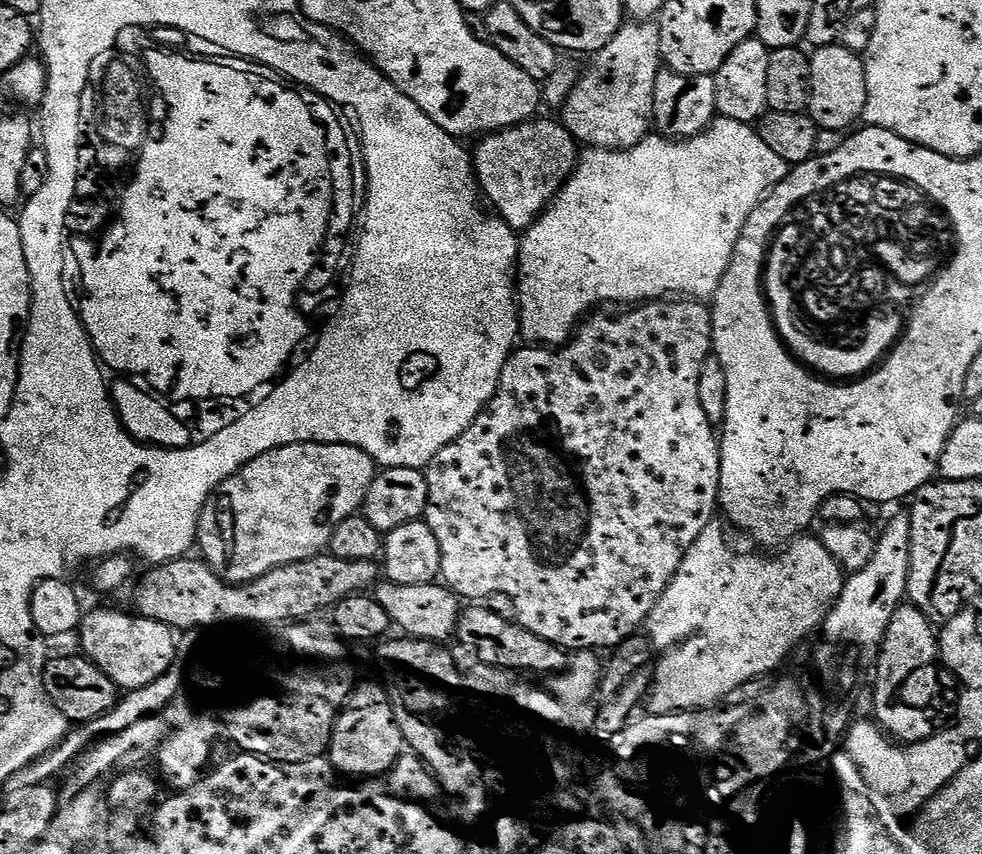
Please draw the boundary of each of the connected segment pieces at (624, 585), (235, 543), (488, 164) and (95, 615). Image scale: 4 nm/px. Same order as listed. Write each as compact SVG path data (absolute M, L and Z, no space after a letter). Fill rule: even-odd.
M661 298L661 299L659 299L659 300L657 300L657 301L655 301L655 302L645 302L645 303L643 303L643 304L641 304L641 305L639 305L639 306L632 306L632 307L629 307L629 308L628 308L628 309L627 309L627 310L624 310L624 311L621 311L621 312L624 312L624 313L622 313L622 314L621 314L621 316L596 316L596 315L600 315L600 314L592 314L592 315L589 315L589 316L588 316L588 317L587 317L587 319L585 319L585 320L584 320L584 321L583 321L583 323L581 323L581 324L580 324L580 325L579 325L579 327L577 327L577 328L576 328L576 329L575 329L575 332L574 332L574 336L575 336L575 338L572 338L572 339L569 339L569 341L568 341L568 343L567 343L567 344L565 344L565 345L563 345L563 346L560 346L560 347L557 347L557 348L555 348L555 347L552 347L552 346L524 346L524 347L528 347L528 348L523 348L523 346L520 346L520 347L517 347L517 348L516 348L516 349L515 349L515 351L513 351L513 353L512 353L512 355L511 355L511 356L509 356L509 357L508 357L508 361L507 361L507 362L506 362L506 366L505 366L505 367L504 367L504 369L503 369L503 370L502 370L502 378L501 378L501 379L500 379L500 381L499 381L499 382L498 382L498 390L497 390L497 391L496 391L496 392L495 392L495 394L494 394L494 395L492 395L492 401L491 401L491 402L489 402L489 404L488 404L488 406L487 406L487 408L485 408L485 409L484 409L484 411L482 411L482 412L480 412L480 413L479 413L479 414L478 414L478 418L477 418L477 419L476 419L476 420L475 420L475 422L474 422L474 423L473 423L473 424L472 424L472 425L471 425L471 426L470 426L470 427L468 427L468 428L467 428L467 429L466 429L466 431L465 431L465 432L464 432L464 433L463 433L463 434L462 434L462 435L461 435L461 436L459 436L459 437L458 437L458 438L454 438L454 442L450 442L450 443L449 443L449 444L447 444L447 445L446 445L446 446L442 446L442 450L438 450L438 454L434 454L434 458L433 458L433 459L432 459L432 461L431 461L431 462L429 462L429 463L428 463L428 467L427 467L427 469L426 469L426 475L427 475L427 477L428 477L428 505L427 505L427 506L426 506L426 510L425 510L425 511L424 511L424 515L423 515L423 519L424 519L424 520L425 520L425 521L426 521L426 523L428 523L428 525L429 525L429 526L430 526L430 530L431 530L431 531L432 531L432 533L433 533L433 534L434 534L434 538L438 538L438 550L439 550L439 551L440 551L440 576L441 576L441 577L442 577L442 580L443 580L443 583L444 583L444 584L445 584L445 585L447 585L447 587L448 587L448 588L450 588L450 589L451 589L451 590L452 590L452 592L454 592L454 593L455 593L455 594L456 594L456 596L458 596L458 597L460 597L460 598L465 598L465 596L469 596L469 598L470 598L470 599L472 599L472 600L469 600L469 601L472 601L472 602L480 602L480 601L483 601L483 600L480 600L480 599L482 599L482 598L483 598L483 596L488 596L488 595L490 595L490 594L491 594L491 592L501 592L501 594L502 594L502 595L504 595L504 596L509 596L509 598L510 598L510 599L512 599L512 604L513 604L513 606L514 606L514 607L516 607L516 612L517 612L517 614L518 614L518 615L520 615L520 616L521 616L521 617L520 617L520 616L517 616L517 617L519 617L519 619L520 619L520 620L521 620L521 621L523 621L523 623L524 623L524 624L525 624L525 625L526 625L526 626L527 626L527 628L528 628L528 629L530 629L530 631L532 631L532 632L537 632L537 634L539 634L539 636L540 636L540 637L541 637L541 638L543 638L543 639L544 639L544 640L549 640L549 641L550 641L550 642L551 642L551 644L558 644L558 645L561 645L561 646L569 646L569 645L568 645L568 644L577 644L577 645L576 645L576 646L575 646L575 647L576 647L576 648L577 648L577 649L580 649L580 650L601 650L601 649L600 649L600 648L608 648L608 649L607 649L607 650L615 650L615 649L617 649L617 648L619 648L619 647L620 647L620 645L621 645L621 644L623 644L623 643L624 643L624 641L625 641L625 640L627 640L627 639L629 639L629 638L632 638L632 637L635 637L635 636L636 636L636 635L637 635L637 632L636 632L636 627L638 627L638 626L639 626L639 624L640 624L640 627L641 627L641 625L643 625L643 624L644 624L644 623L645 623L645 621L647 621L647 618L648 618L648 616L649 616L649 615L650 615L650 614L651 614L651 613L652 613L652 611L653 611L653 610L654 610L654 606L655 606L655 605L656 605L656 603L657 603L657 602L658 602L658 598L659 598L659 597L660 597L660 595L661 595L661 594L663 594L663 593L664 593L664 591L665 591L665 590L666 590L666 586L667 586L667 585L668 585L668 584L669 584L669 582L670 582L670 581L672 581L672 579L673 579L673 578L674 578L674 574L675 574L675 573L676 573L676 571L677 571L677 570L678 570L678 566L679 566L679 565L680 565L680 563L682 563L682 561L684 561L684 553L685 553L685 551L686 551L686 548L685 548L685 545L690 545L690 544L693 544L693 543L694 543L694 542L695 542L695 540L696 540L696 539L697 539L697 538L698 538L698 536L699 536L699 535L700 535L700 534L702 534L702 530L706 530L706 526L707 526L707 525L708 525L708 524L710 524L710 523L713 523L713 520L714 520L714 517L715 517L715 516L712 516L712 515L714 515L714 514L715 514L715 515L717 515L717 512L718 512L718 501L719 501L719 499L720 499L720 441L719 441L719 439L718 439L718 432L717 432L717 429L716 429L716 428L715 428L715 427L714 427L714 425L713 425L713 424L712 424L712 423L711 423L711 422L710 422L710 418L706 418L706 410L702 410L702 398L698 398L698 378L699 378L699 377L700 377L700 375L701 375L701 374L702 374L702 366L703 366L703 365L704 365L704 363L706 363L706 361L707 361L707 360L708 360L708 359L710 359L710 357L711 357L711 356L712 356L712 355L713 355L713 351L712 351L712 313L711 313L711 311L710 311L710 308L709 308L709 305L708 305L708 304L707 304L707 303L704 303L704 302L701 302L701 301L699 301L699 300L697 300L697 299L695 299L695 298ZM680 528L684 528L684 541L683 541L683 543L684 543L684 544L685 544L685 545L684 545L684 544L683 544L683 543L682 543L682 544L681 544L681 545L680 545L680 544L676 544L676 539L678 539L678 538L679 538L679 536L680 536Z
M291 444L270 450L250 462L246 462L230 478L221 482L213 492L211 498L204 503L204 509L200 515L200 530L198 533L198 548L201 548L202 559L217 576L227 580L229 584L248 584L252 580L262 578L270 570L274 570L283 564L293 564L299 560L308 560L312 556L319 556L331 545L334 530L346 518L357 515L363 509L364 499L372 485L372 479L376 477L378 465L373 462L361 448L346 446L345 444Z
M533 118L501 132L489 132L477 143L481 144L476 152L474 148L471 153L483 199L488 199L496 207L495 215L514 230L526 230L535 224L540 213L552 203L553 196L576 169L577 140L555 119L540 119ZM520 168L524 168L524 184L528 187L525 192L520 189Z
M104 608L83 617L78 629L83 655L109 676L117 689L131 690L148 686L170 669L174 660L175 640L173 629L157 620L128 612L111 612Z

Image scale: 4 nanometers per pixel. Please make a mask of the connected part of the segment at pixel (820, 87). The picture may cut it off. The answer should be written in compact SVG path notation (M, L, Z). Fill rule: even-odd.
M839 42L815 49L809 59L809 78L811 92L806 112L817 129L829 128L835 132L848 130L853 127L851 124L855 120L859 121L863 117L866 106L866 74L863 59L857 53L846 50Z

